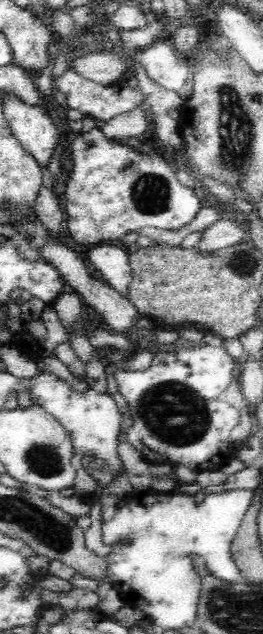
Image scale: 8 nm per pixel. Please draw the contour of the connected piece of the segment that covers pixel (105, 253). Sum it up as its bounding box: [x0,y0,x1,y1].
[88,244,132,298]

